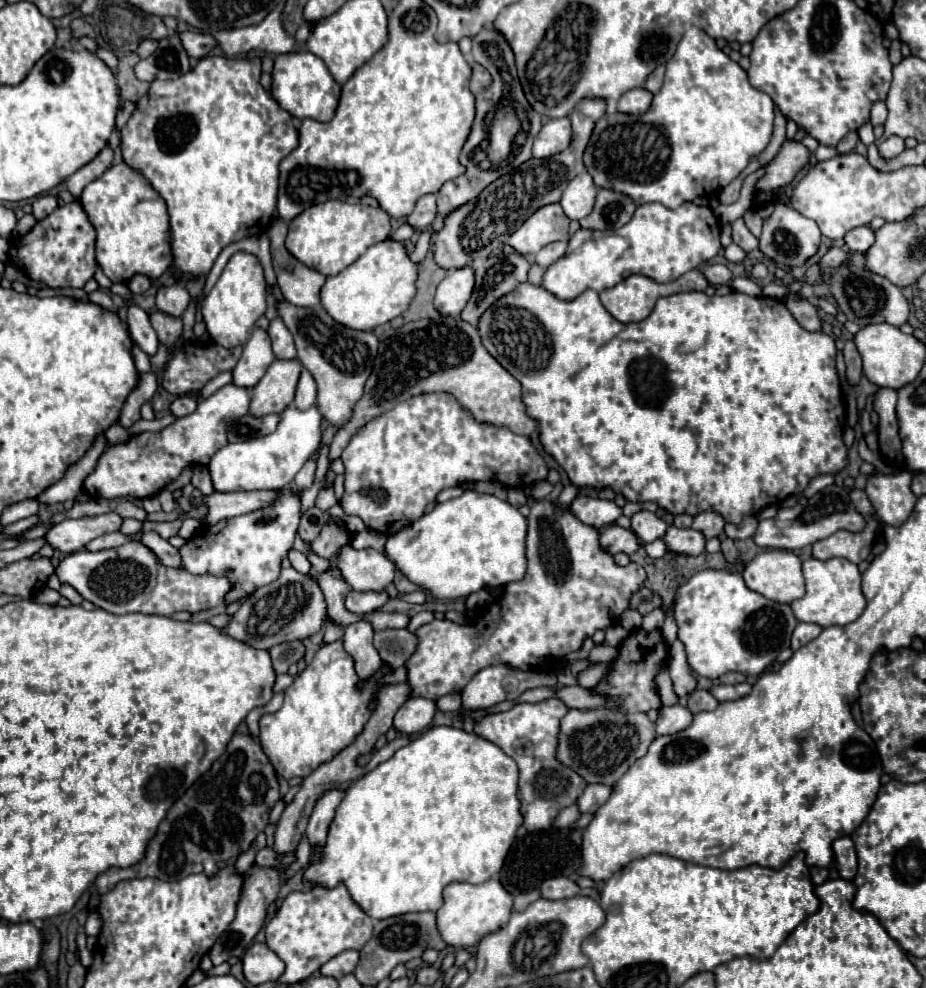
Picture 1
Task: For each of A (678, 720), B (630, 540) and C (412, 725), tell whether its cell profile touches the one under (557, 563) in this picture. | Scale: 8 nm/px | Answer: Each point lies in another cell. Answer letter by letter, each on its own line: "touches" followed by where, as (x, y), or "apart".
A: apart
B: touches (601, 547)
C: touches (423, 698)

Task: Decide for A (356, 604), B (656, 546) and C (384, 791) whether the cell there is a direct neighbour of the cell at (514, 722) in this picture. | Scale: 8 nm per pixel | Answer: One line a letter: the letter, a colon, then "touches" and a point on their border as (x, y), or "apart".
A: apart
B: apart
C: touches (517, 770)

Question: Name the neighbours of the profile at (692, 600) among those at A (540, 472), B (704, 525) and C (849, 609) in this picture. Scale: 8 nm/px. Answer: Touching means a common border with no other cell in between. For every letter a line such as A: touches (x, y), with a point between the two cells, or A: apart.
A: apart
B: apart
C: touches (793, 613)

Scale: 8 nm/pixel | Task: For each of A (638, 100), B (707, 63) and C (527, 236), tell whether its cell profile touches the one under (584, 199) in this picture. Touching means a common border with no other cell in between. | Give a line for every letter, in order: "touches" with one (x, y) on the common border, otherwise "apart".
A: apart
B: touches (591, 178)
C: touches (563, 211)

